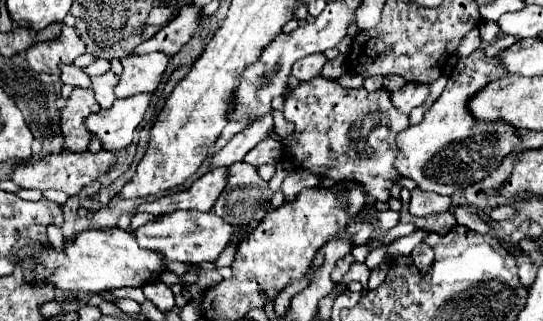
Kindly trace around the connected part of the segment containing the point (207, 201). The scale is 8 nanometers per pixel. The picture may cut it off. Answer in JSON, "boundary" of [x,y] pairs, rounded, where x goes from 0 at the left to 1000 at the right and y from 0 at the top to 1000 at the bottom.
{"boundary":[[[400,520],[381,533],[374,551],[366,551],[348,589],[326,595],[319,607],[293,614],[278,632],[260,632],[252,657],[274,657],[274,664],[315,664],[326,651],[363,651],[363,657],[389,657],[392,632],[400,626],[400,607],[414,589],[414,520]]]}

